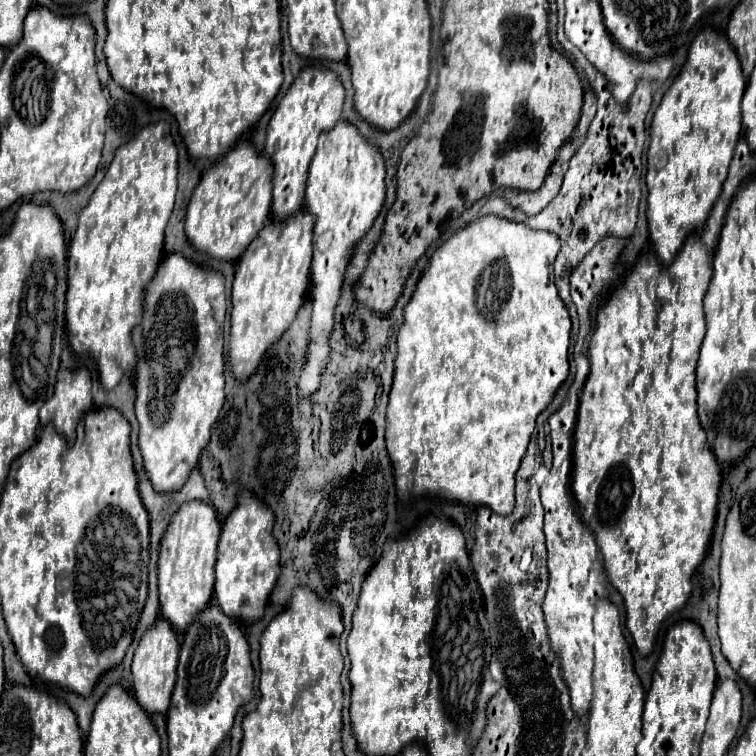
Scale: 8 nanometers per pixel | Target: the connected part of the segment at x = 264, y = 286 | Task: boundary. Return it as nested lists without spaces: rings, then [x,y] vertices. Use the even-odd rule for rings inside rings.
[[[301,212],[291,224],[267,224],[249,244],[237,262],[231,292],[231,334],[229,366],[237,382],[255,374],[265,352],[283,336],[305,302],[309,288],[309,268],[313,260],[311,216]]]

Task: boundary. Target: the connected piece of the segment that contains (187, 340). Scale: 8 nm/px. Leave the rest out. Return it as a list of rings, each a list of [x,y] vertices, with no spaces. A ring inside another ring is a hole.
[[[181,254],[165,256],[159,264],[153,282],[147,288],[143,322],[133,328],[133,344],[137,348],[135,370],[135,414],[139,420],[139,448],[143,454],[143,466],[147,476],[151,474],[153,490],[159,494],[179,490],[191,470],[199,462],[201,450],[207,446],[213,422],[225,402],[225,378],[223,378],[223,322],[225,322],[225,290],[223,274],[217,270],[199,268]]]

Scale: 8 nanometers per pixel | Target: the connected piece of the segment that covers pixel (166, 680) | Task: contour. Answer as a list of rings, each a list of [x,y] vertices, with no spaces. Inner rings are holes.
[[[159,618],[155,622],[155,626],[143,634],[143,638],[135,650],[135,658],[133,658],[133,666],[131,666],[135,700],[147,714],[165,714],[169,710],[171,692],[173,692],[175,678],[177,678],[177,656],[179,656],[177,634],[169,626],[169,622]]]

